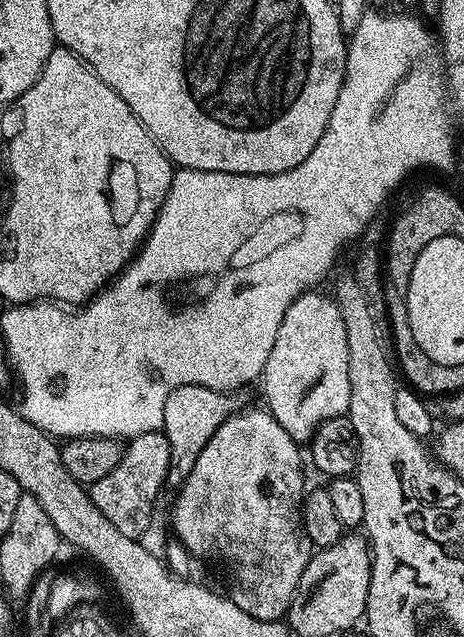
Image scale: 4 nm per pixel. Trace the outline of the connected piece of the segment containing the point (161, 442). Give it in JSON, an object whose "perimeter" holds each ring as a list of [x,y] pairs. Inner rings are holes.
{"perimeter":[[[154,431],[144,433],[132,438],[126,444],[123,459],[111,471],[109,479],[109,491],[111,491],[111,503],[107,519],[119,527],[119,531],[125,529],[137,529],[144,534],[148,530],[149,520],[153,517],[153,504],[157,501],[157,492],[161,484],[166,484],[169,471],[169,444],[164,432]]]}

